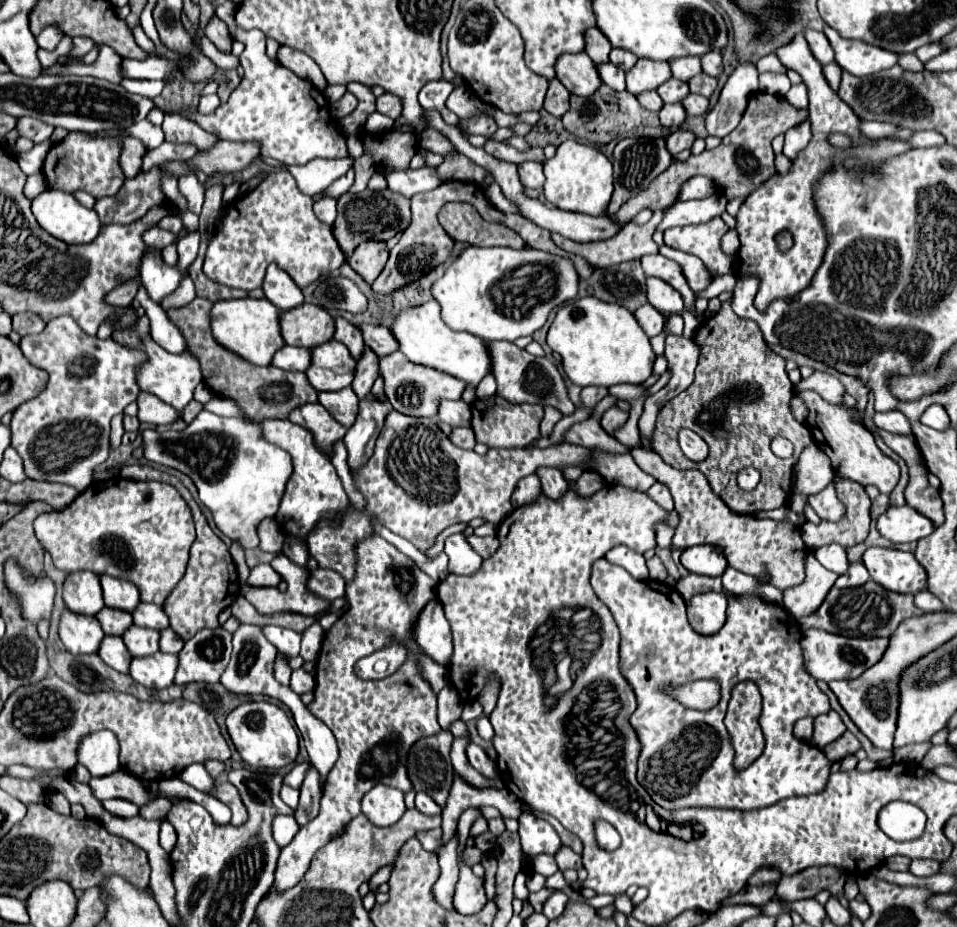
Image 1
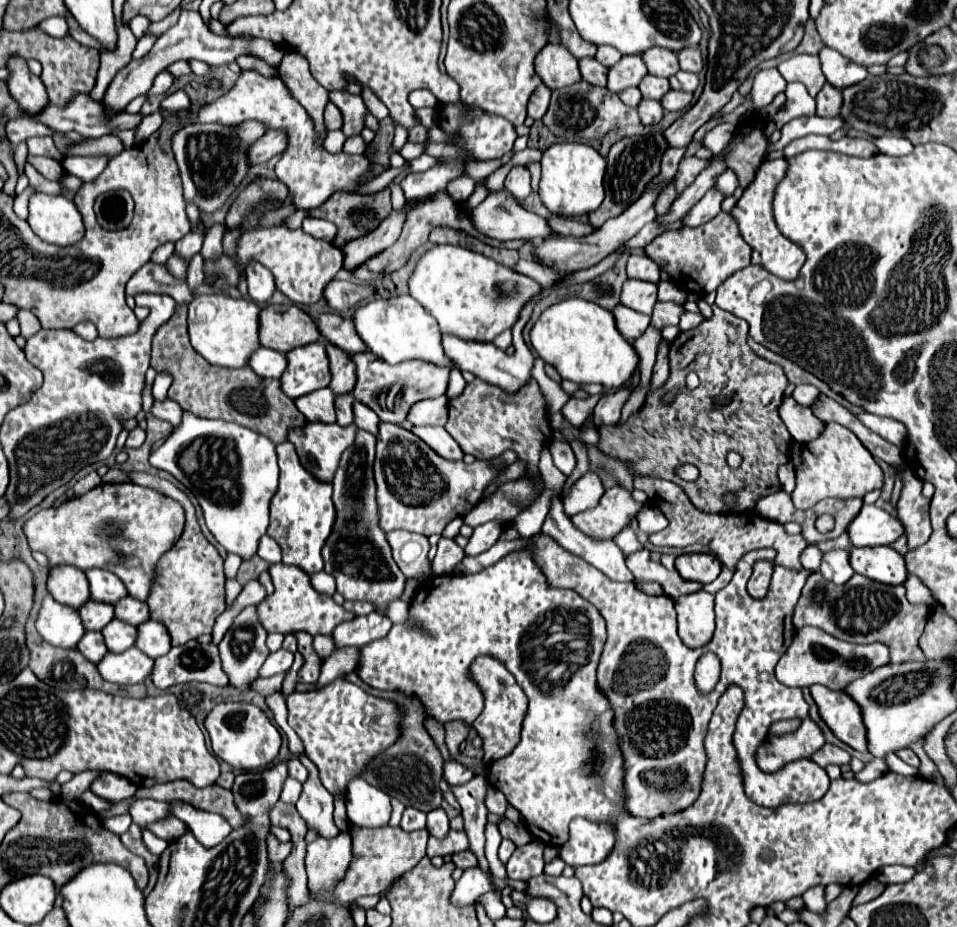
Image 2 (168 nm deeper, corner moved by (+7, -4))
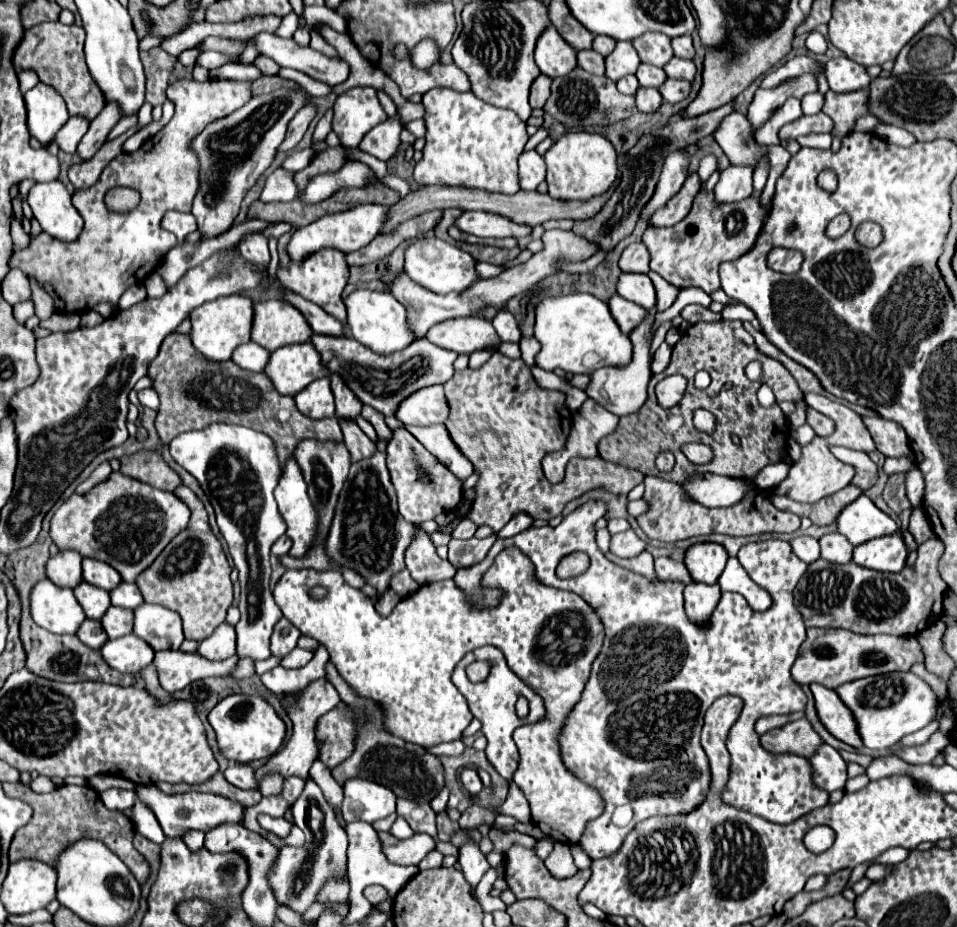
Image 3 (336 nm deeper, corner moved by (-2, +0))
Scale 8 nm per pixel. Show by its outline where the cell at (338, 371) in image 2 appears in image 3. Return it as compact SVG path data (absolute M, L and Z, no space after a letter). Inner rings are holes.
M330 376L332 380L332 394L334 394L334 404L336 404L336 418L342 420L356 420L360 416L362 404L358 398L348 390L348 386L342 382L340 376Z

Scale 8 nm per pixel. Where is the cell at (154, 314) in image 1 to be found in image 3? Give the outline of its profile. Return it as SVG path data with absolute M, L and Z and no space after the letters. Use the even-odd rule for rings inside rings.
M146 388L146 390L138 392L138 400L140 400L140 404L142 404L142 406L152 408L152 410L156 410L156 408L158 408L158 404L160 404L158 394L156 394L152 388Z

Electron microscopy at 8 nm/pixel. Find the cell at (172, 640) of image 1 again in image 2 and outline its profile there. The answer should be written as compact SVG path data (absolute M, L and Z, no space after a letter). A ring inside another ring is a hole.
M149 620L139 626L139 638L137 638L135 646L141 652L145 652L147 656L159 658L171 650L171 638L169 638L167 628L161 622Z

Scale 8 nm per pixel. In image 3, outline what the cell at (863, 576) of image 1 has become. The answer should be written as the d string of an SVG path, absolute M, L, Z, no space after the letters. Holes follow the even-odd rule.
M830 532L830 534L824 534L818 542L820 542L824 560L834 562L834 564L848 564L852 560L854 546L848 540L844 540L842 534Z

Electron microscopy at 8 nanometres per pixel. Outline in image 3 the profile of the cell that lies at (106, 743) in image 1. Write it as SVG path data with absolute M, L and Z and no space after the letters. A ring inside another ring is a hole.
M112 788L112 790L102 792L100 798L102 798L102 802L104 802L106 808L124 812L124 810L128 810L128 808L134 806L134 798L136 798L136 794L134 794L132 790L116 790L116 788Z

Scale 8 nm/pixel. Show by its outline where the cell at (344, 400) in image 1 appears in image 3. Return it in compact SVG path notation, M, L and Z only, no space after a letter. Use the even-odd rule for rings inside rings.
M324 376L314 380L300 394L294 396L296 408L308 418L330 418L334 416L334 400L330 390L330 378Z

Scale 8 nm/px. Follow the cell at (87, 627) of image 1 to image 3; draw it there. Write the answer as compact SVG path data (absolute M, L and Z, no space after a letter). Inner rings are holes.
M40 580L30 592L32 620L54 634L74 634L86 620L74 592L60 588L50 580Z

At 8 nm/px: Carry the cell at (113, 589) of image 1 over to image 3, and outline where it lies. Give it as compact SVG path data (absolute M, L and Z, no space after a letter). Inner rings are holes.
M84 558L82 560L82 578L92 584L92 586L98 586L98 588L104 588L104 590L112 590L118 586L118 582L122 580L120 574L110 566L110 564L104 564L100 560L94 560L94 558Z

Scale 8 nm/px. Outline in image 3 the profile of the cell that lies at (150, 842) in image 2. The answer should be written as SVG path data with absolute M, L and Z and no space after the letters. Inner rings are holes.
M136 796L136 802L134 802L134 808L132 808L132 822L136 826L136 832L140 832L142 836L146 836L148 840L152 840L154 844L162 844L166 840L156 816L150 812L150 808L138 800Z

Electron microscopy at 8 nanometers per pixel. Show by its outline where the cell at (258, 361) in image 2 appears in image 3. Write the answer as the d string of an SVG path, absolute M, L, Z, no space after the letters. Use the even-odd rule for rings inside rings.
M248 342L248 344L240 344L240 348L232 352L232 362L248 372L262 372L268 362L268 356L270 356L268 350L264 350L256 342Z

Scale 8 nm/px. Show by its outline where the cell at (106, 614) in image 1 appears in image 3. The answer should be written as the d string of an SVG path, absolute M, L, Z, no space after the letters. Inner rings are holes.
M80 582L74 588L74 596L80 602L80 606L84 608L84 614L92 620L100 620L104 616L104 612L110 606L110 596L106 590L100 590L88 582Z

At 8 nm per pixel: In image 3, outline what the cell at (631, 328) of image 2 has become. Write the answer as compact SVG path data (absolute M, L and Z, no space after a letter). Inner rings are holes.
M618 294L612 296L612 300L608 300L608 308L624 334L632 332L640 324L640 320L644 320L646 316L646 310L642 306L636 306L634 302L620 298Z

